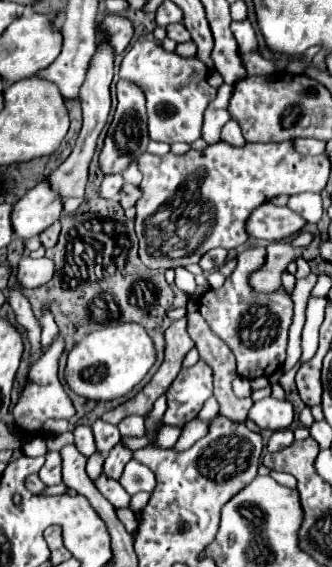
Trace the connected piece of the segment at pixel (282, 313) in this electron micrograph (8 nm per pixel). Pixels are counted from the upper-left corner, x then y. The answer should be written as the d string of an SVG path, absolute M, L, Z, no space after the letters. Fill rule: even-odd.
M250 248L240 252L236 256L238 266L226 278L226 282L218 290L204 292L196 302L198 312L208 322L210 330L222 338L233 352L238 375L250 380L270 376L280 364L284 364L288 328L292 324L292 300L284 288L278 290L278 294L258 294L248 286L250 270L258 270L264 256L266 248ZM246 306L250 306L250 312L244 312Z

